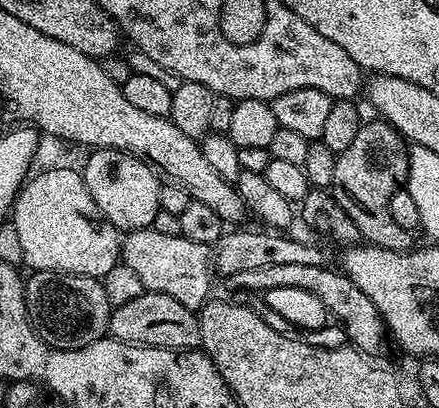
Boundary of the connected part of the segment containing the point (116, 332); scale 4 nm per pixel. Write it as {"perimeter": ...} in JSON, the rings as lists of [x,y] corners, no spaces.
{"perimeter":[[[144,291],[131,302],[110,312],[108,336],[125,345],[193,351],[201,343],[201,323],[194,310],[183,307],[183,303],[175,303],[171,295]]]}

